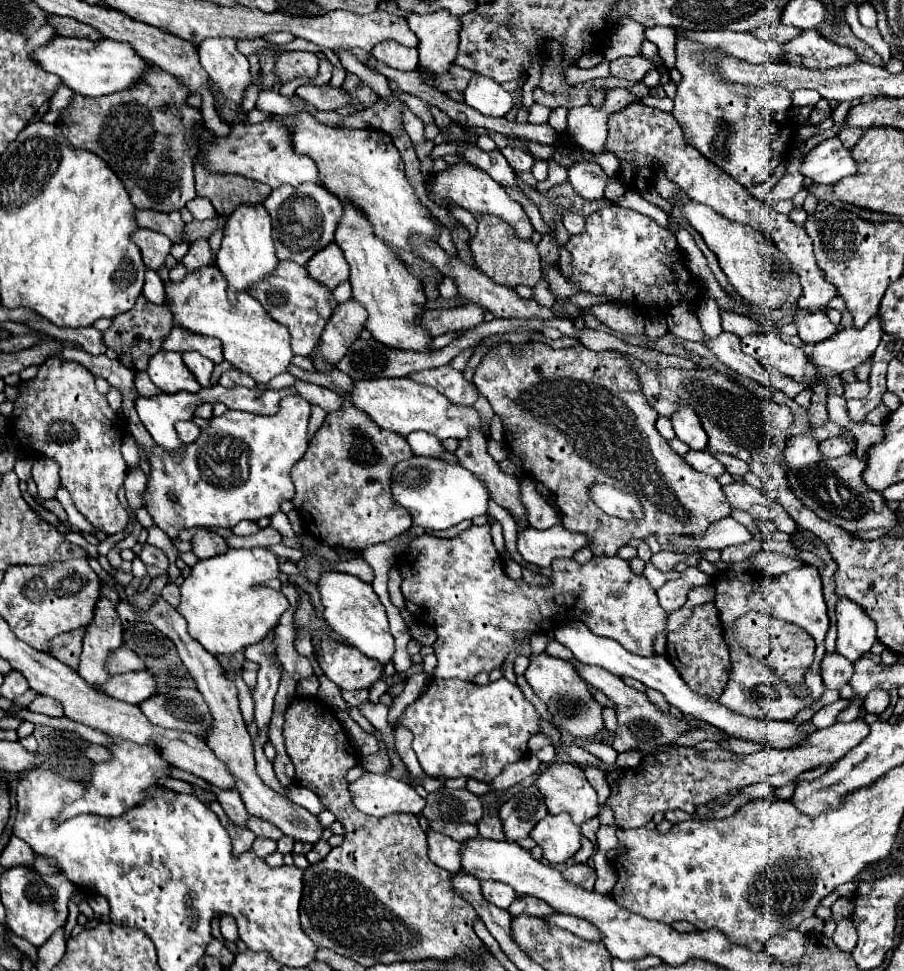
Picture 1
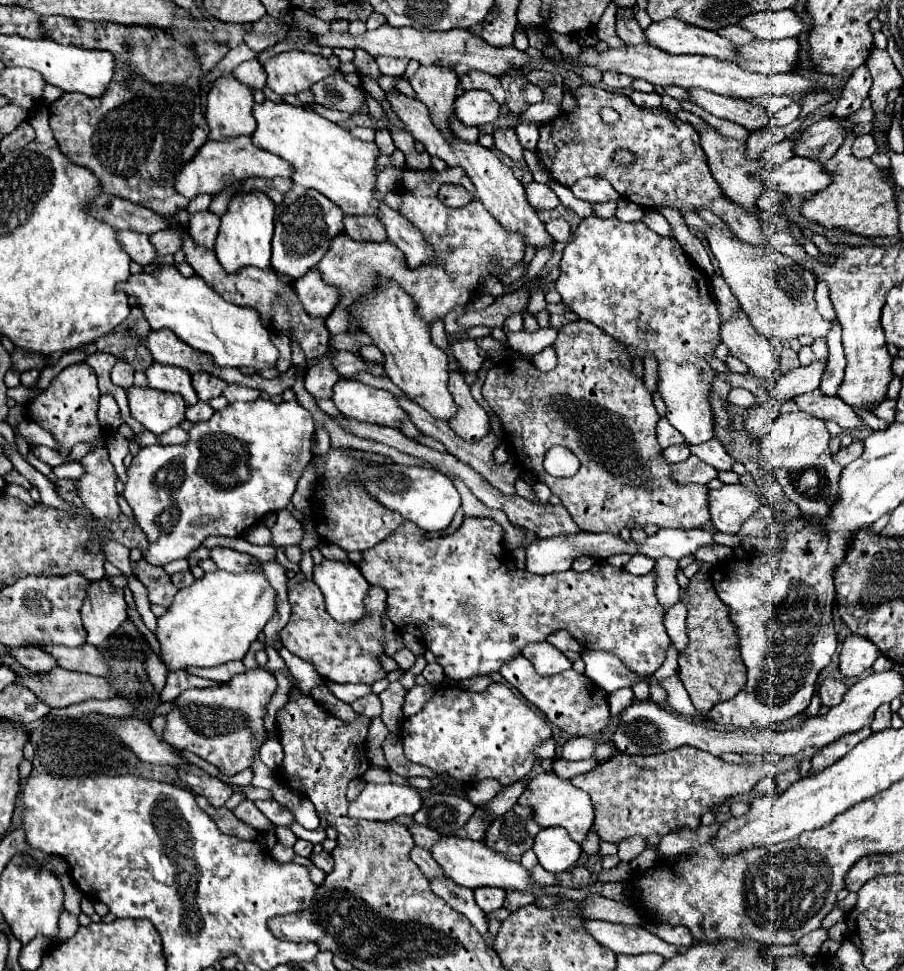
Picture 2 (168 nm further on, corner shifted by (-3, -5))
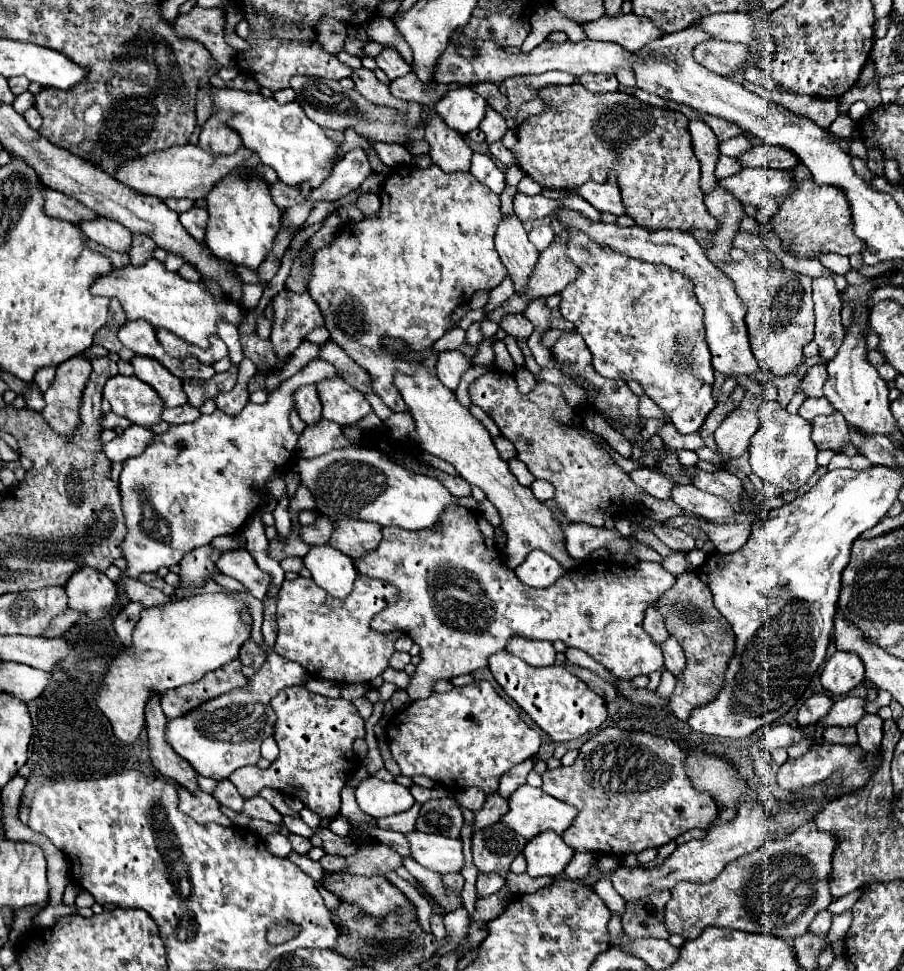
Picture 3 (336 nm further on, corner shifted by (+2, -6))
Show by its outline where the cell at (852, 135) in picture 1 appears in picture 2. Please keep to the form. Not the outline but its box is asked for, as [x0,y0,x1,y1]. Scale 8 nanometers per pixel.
[852,133,876,157]

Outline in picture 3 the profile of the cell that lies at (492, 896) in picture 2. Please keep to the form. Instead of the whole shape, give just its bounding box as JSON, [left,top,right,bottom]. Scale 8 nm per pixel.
[477,874,505,898]

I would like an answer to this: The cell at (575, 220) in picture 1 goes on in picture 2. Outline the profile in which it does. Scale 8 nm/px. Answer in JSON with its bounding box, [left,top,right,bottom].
[546,219,570,243]

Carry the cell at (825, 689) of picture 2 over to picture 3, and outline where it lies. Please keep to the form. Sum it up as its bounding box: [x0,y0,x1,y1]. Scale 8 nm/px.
[797,694,833,726]

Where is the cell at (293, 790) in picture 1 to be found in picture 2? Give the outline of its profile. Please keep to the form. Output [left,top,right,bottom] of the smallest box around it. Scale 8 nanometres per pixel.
[232,785,272,801]

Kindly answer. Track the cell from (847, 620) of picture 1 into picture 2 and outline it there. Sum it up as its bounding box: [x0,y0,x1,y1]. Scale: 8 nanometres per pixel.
[840,633,880,677]

